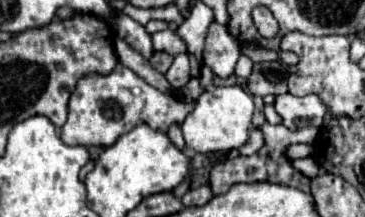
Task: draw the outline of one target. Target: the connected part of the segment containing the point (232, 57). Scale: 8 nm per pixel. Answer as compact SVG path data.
M215 20L211 22L207 36L205 36L205 50L203 50L203 62L211 66L211 70L227 78L233 74L233 68L241 56L239 42L229 34L227 28L219 26Z

